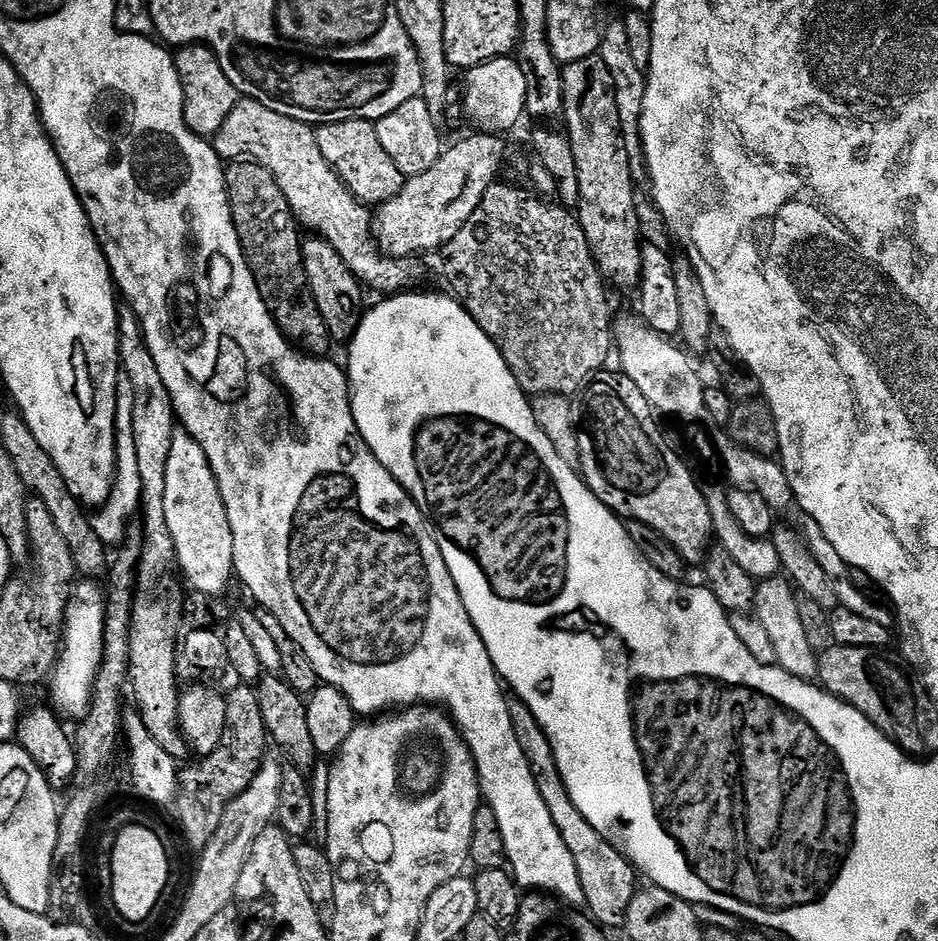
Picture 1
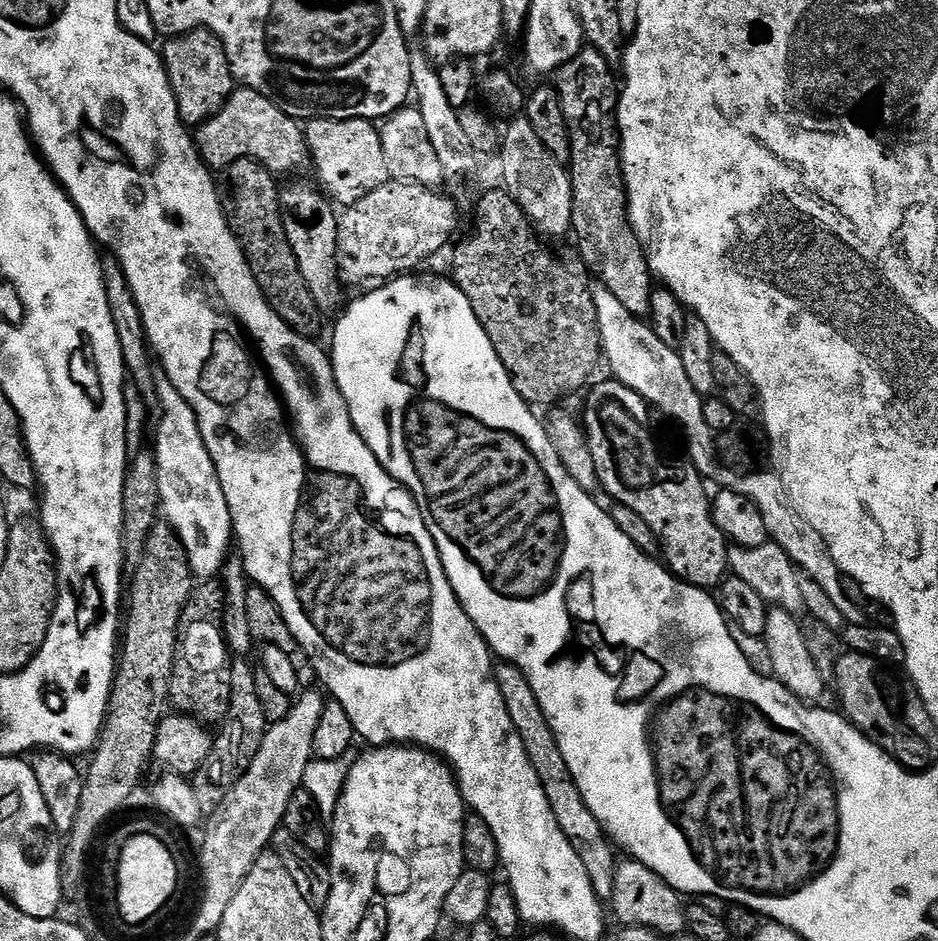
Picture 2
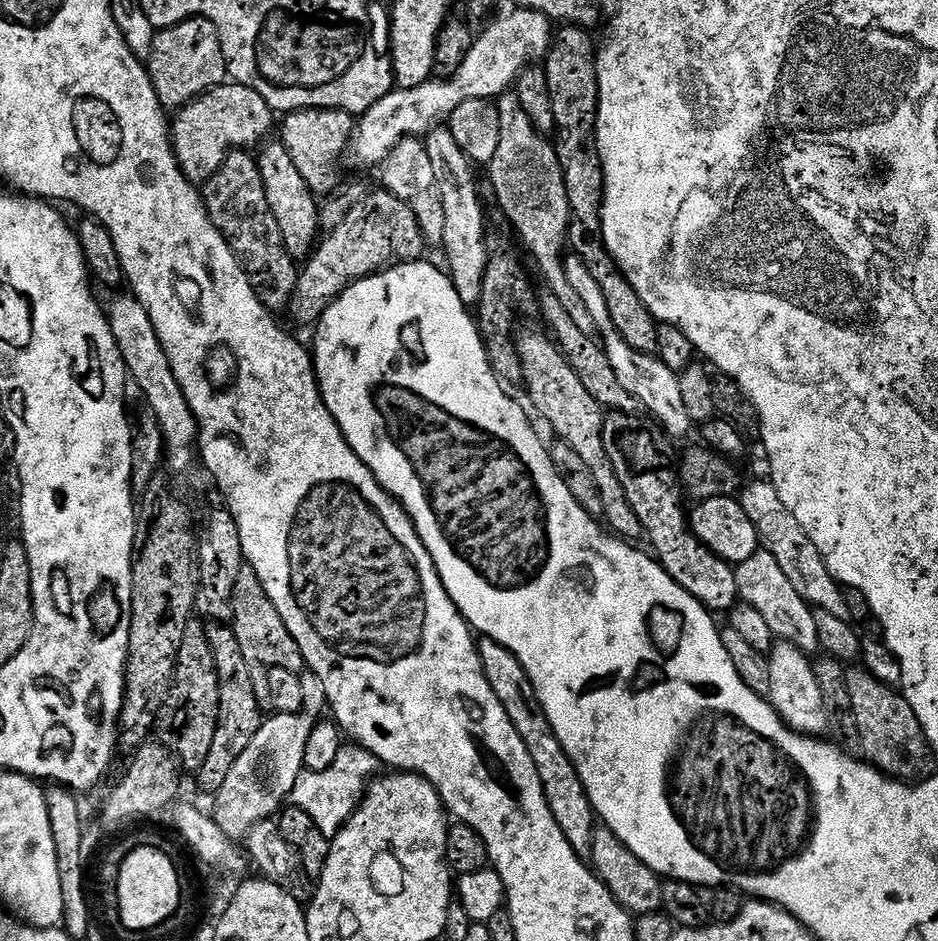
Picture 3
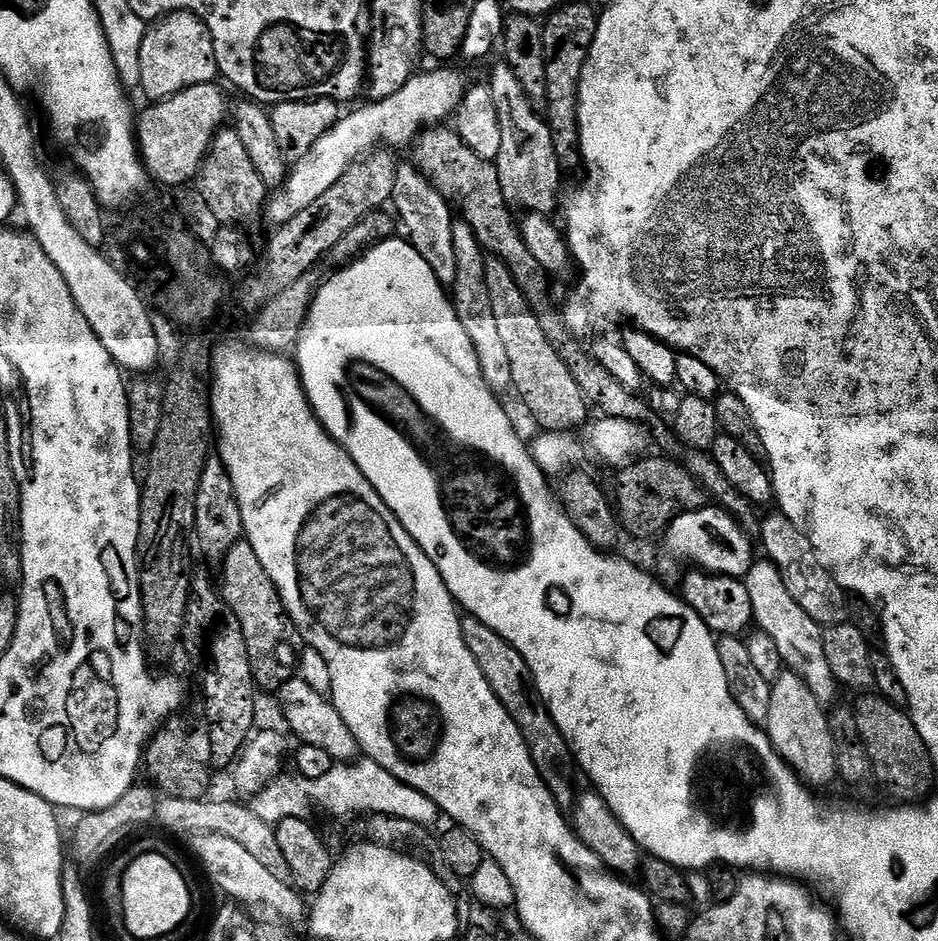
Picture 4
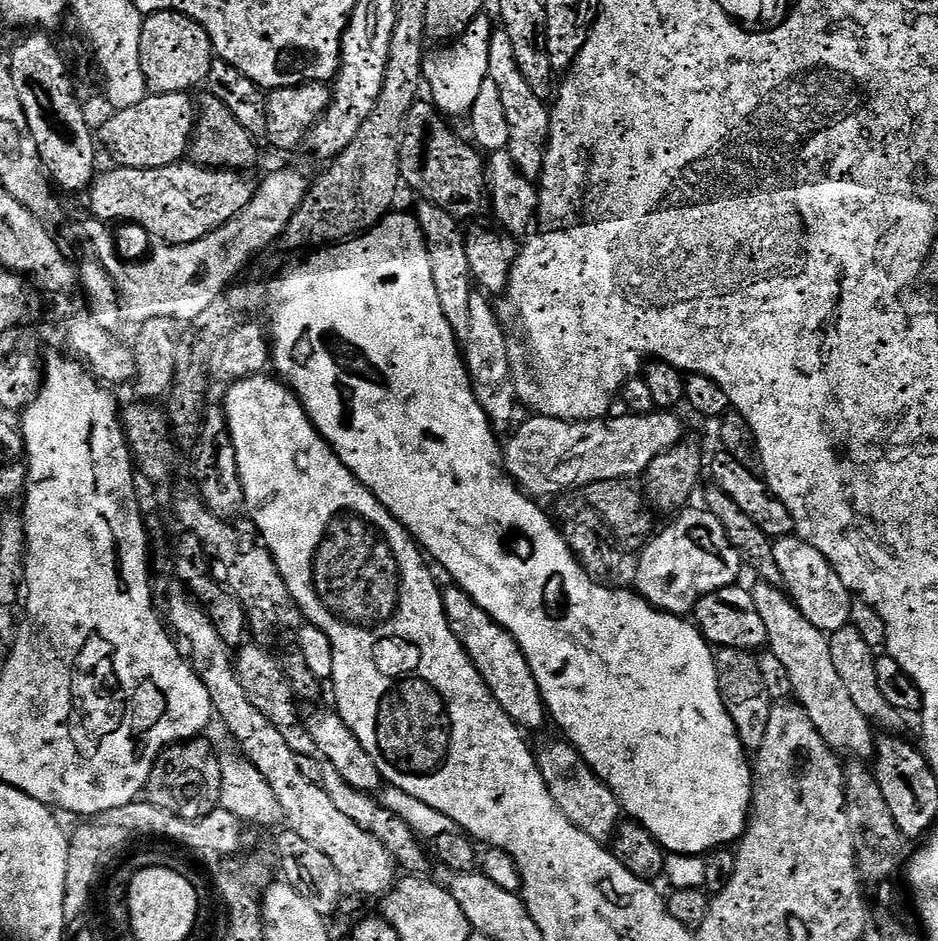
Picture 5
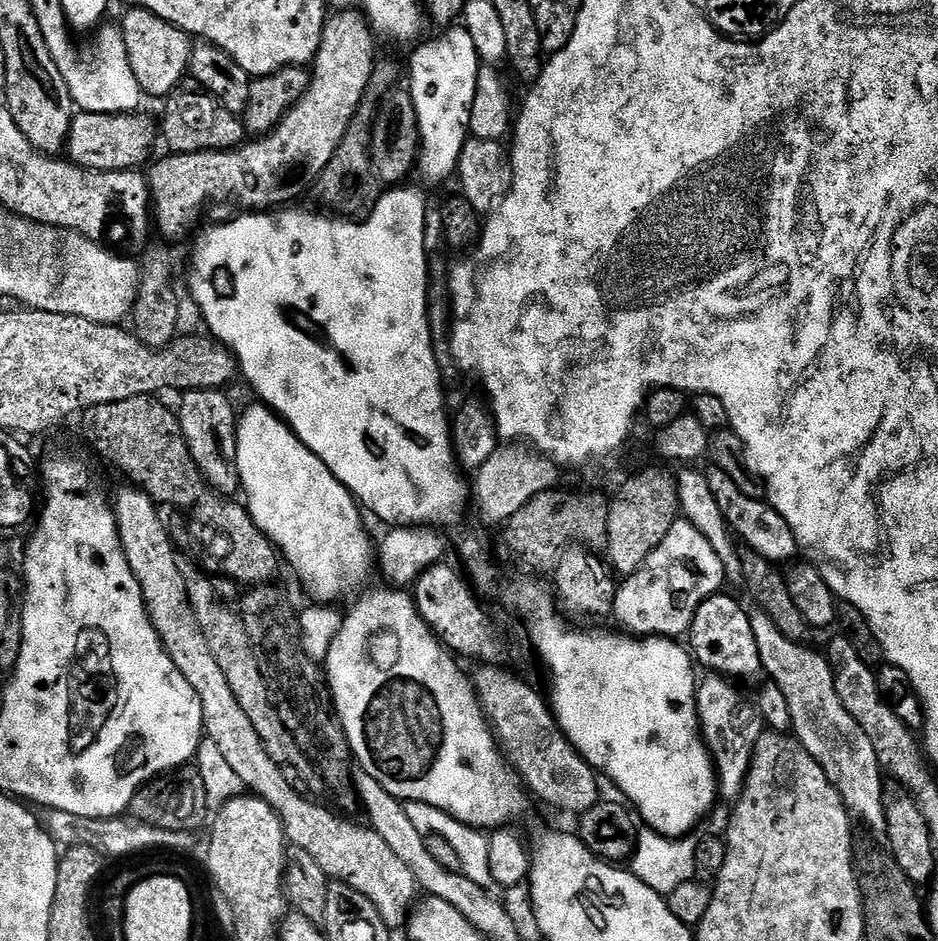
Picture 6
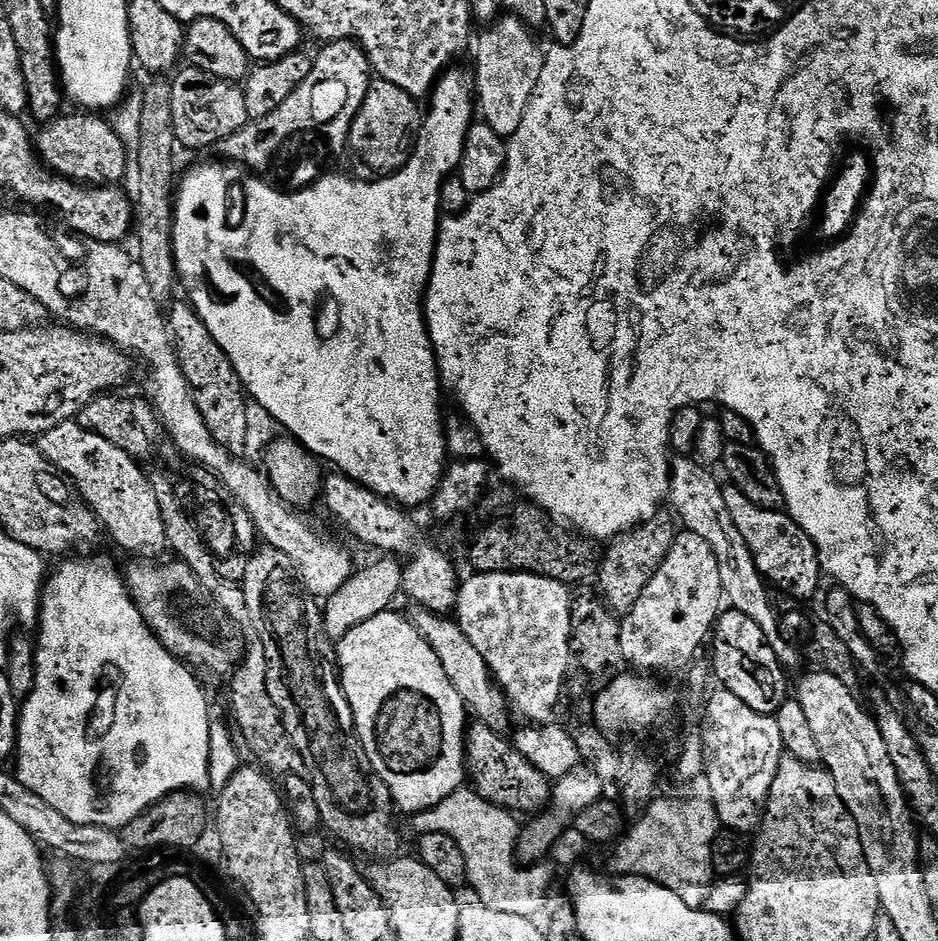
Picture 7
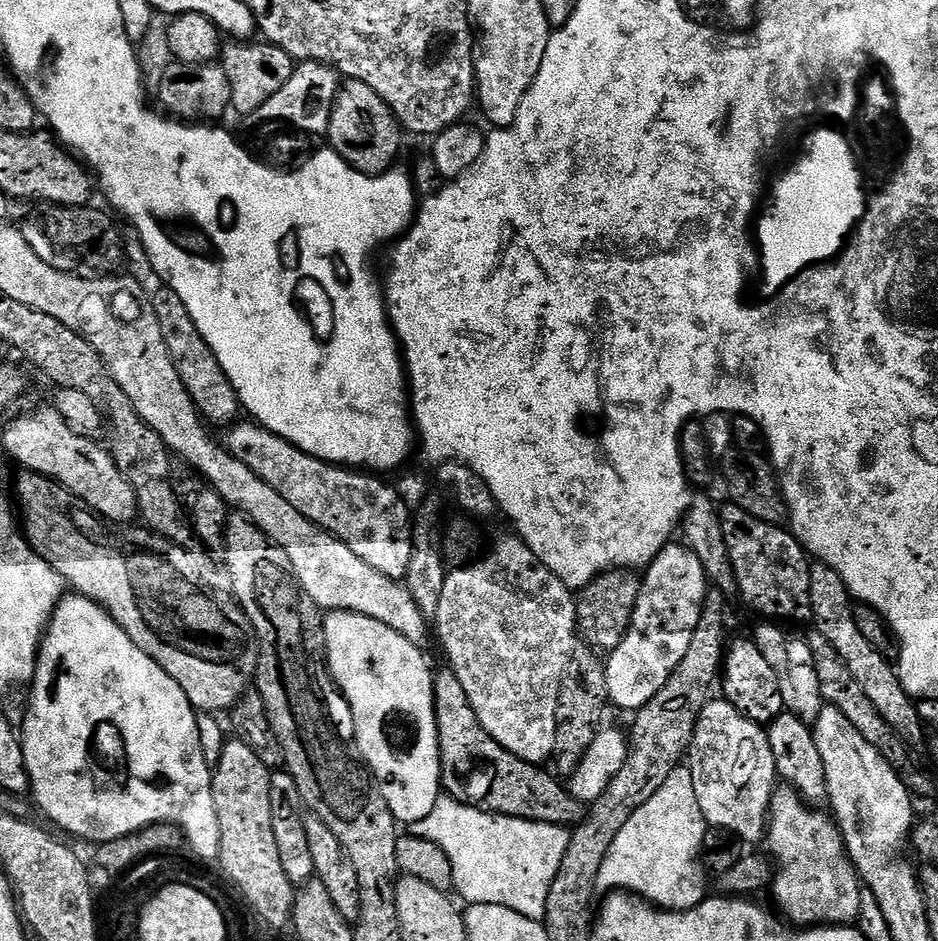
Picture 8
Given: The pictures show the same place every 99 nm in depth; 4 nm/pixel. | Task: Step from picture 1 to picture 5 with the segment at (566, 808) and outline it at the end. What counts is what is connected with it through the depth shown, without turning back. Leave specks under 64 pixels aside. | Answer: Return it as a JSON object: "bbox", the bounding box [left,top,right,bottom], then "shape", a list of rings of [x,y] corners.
{"bbox":[444,586,546,728],"shape":[[[455,586],[445,587],[444,613],[448,619],[448,625],[458,642],[464,647],[464,653],[470,658],[470,662],[479,672],[485,685],[490,690],[492,697],[498,702],[498,706],[517,728],[540,728],[546,724],[546,709],[544,699],[538,690],[538,684],[534,682],[533,672],[516,644],[516,640],[504,628],[501,628],[491,617],[485,615],[481,608],[468,597],[461,588]]]}

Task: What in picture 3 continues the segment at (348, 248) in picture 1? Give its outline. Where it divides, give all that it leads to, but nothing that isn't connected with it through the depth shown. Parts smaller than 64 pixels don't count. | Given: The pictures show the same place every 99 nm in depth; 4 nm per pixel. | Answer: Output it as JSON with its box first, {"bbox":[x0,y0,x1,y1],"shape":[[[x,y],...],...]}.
{"bbox":[170,82,274,186],"shape":[[[225,82],[202,93],[197,100],[192,100],[185,108],[179,109],[175,116],[170,124],[170,135],[172,148],[176,152],[176,161],[180,163],[184,177],[197,186],[207,184],[208,179],[220,169],[224,159],[234,150],[252,150],[257,143],[256,148],[265,139],[263,136],[271,130],[274,119],[272,108],[266,102],[266,98],[258,94],[258,90],[250,90],[245,84],[235,82]]]}

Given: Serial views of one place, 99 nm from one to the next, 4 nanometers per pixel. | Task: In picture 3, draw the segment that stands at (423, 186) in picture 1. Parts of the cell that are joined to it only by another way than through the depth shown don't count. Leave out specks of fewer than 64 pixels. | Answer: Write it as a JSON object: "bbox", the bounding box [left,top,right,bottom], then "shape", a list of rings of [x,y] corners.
{"bbox":[290,190,426,325],"shape":[[[383,190],[369,191],[364,201],[346,214],[342,226],[331,229],[327,235],[308,256],[305,268],[303,265],[299,269],[300,277],[296,283],[290,316],[300,324],[315,325],[324,311],[354,282],[394,264],[419,260],[425,255],[426,241],[414,210],[394,194]]]}

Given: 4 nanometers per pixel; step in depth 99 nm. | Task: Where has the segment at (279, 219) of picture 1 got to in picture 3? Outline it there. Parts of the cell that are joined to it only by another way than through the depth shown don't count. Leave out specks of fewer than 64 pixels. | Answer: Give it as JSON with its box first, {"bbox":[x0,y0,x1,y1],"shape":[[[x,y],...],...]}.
{"bbox":[202,150,300,314],"shape":[[[234,150],[222,162],[222,166],[208,183],[203,185],[202,195],[209,218],[228,240],[260,301],[273,314],[287,313],[296,296],[296,283],[300,277],[298,264],[287,252],[282,230],[266,200],[266,186],[259,172],[257,157],[244,150]]]}

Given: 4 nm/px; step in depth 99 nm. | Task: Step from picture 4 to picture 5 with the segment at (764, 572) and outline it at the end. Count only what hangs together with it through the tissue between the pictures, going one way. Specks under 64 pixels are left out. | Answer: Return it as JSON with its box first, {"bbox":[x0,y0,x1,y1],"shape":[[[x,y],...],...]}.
{"bbox":[751,583,874,758],"shape":[[[775,583],[751,585],[752,605],[766,628],[767,647],[776,656],[789,678],[795,703],[804,708],[810,722],[833,753],[849,752],[852,758],[868,758],[874,752],[874,732],[870,720],[859,712],[838,678],[830,658],[828,636],[818,631]]]}

